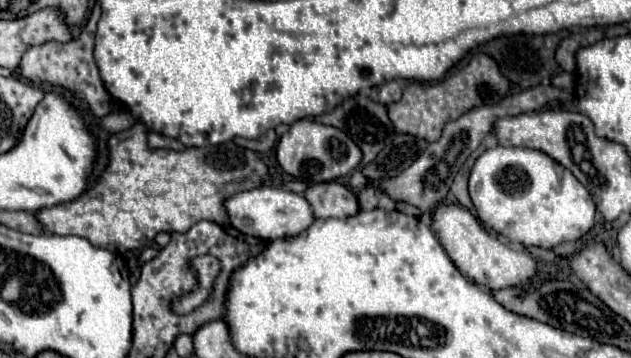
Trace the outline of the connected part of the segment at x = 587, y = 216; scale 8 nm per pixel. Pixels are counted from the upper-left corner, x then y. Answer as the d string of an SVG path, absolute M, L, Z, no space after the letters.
M494 147L486 149L474 163L470 171L470 197L478 211L482 223L496 233L506 235L514 243L522 243L524 247L540 247L554 249L566 241L576 241L590 231L594 225L594 201L584 185L568 171L564 165L554 161L542 151L524 149L524 147Z

